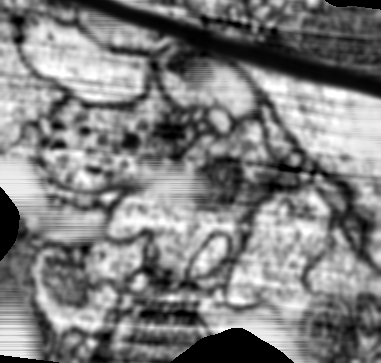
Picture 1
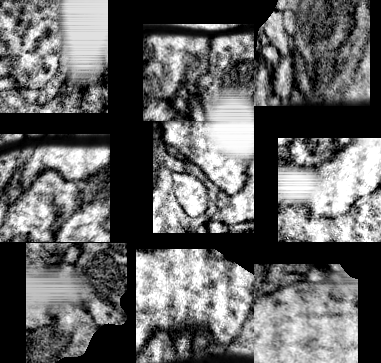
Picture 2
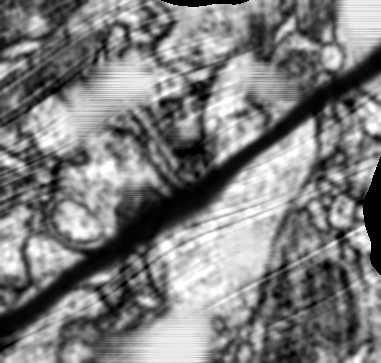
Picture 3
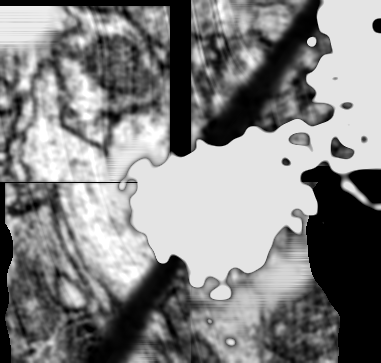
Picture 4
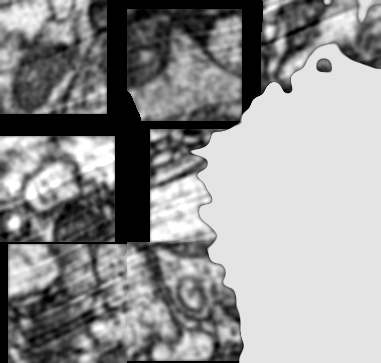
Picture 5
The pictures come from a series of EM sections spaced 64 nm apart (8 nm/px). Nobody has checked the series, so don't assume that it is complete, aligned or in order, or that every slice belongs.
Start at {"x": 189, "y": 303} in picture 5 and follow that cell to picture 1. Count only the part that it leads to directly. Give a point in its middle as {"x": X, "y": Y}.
{"x": 213, "y": 255}

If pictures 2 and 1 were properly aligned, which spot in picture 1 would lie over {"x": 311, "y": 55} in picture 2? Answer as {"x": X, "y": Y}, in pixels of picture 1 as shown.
{"x": 297, "y": 38}

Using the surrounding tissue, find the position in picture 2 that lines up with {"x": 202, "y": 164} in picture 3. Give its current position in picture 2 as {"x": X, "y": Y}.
{"x": 173, "y": 105}

